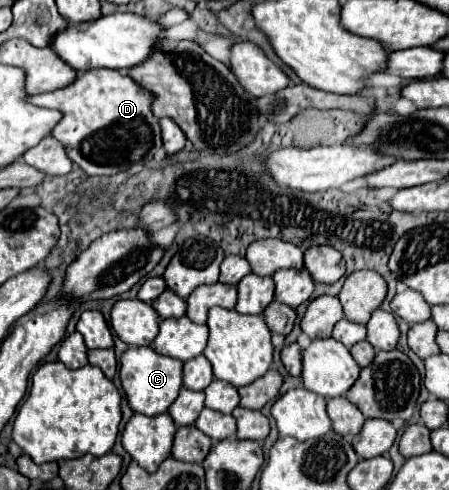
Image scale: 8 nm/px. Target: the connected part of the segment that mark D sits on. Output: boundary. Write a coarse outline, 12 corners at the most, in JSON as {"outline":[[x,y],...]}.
{"outline":[[114,69],[30,95],[52,137],[88,175],[162,147],[146,93]]}

